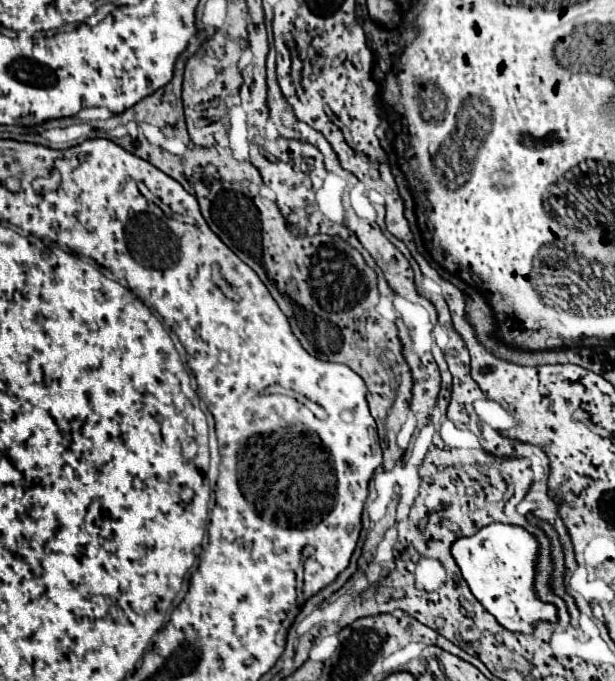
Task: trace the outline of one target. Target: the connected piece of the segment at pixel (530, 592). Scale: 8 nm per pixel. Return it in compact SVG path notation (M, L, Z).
M491 523L471 537L461 537L451 549L463 579L475 599L509 631L533 633L539 621L557 623L557 607L537 599L535 567L539 557L539 541L533 533L519 525Z

